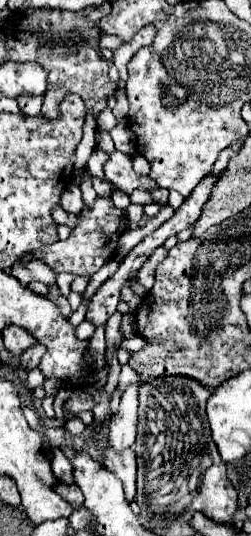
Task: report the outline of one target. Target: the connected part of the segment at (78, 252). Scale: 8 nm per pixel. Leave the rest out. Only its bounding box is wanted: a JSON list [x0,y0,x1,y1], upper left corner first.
[34,196,128,278]

